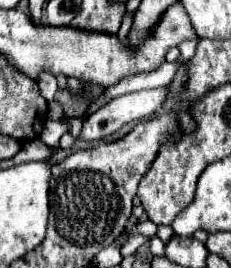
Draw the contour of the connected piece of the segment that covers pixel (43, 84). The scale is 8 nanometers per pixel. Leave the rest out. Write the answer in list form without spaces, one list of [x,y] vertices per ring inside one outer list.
[[[45,70],[45,72],[41,72],[41,74],[37,76],[37,84],[39,84],[41,94],[45,96],[45,100],[51,102],[51,100],[53,100],[53,94],[57,92],[57,80],[55,80],[55,76]]]

